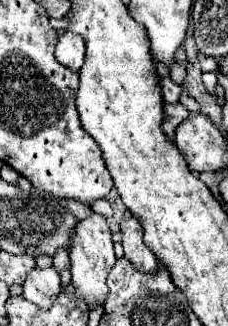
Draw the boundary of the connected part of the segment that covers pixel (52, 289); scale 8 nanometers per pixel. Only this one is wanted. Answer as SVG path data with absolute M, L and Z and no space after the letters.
M54 267L50 269L34 269L26 281L24 281L24 291L22 297L40 309L50 309L54 303L54 297L60 293L60 275L56 273Z

